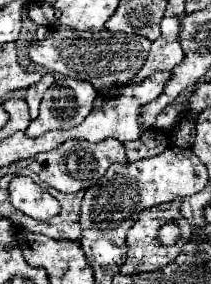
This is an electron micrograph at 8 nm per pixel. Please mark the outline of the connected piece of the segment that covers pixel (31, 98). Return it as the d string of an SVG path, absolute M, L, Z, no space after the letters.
M44 74L36 84L32 84L26 92L26 102L30 106L30 116L32 120L38 116L38 104L42 100L42 94L48 90L48 86L54 84L54 76L52 74Z

